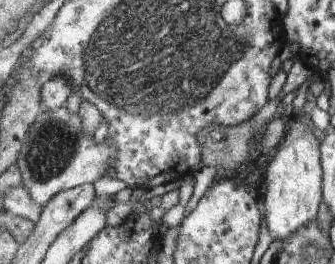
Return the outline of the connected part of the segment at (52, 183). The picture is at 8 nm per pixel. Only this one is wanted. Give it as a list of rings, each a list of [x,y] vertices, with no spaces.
[[[66,105],[52,111],[43,110],[32,127],[16,162],[20,165],[24,186],[42,209],[61,191],[92,184],[112,174],[118,161],[118,149],[108,145],[107,140],[95,143],[93,135],[83,133],[78,113],[68,111]]]

